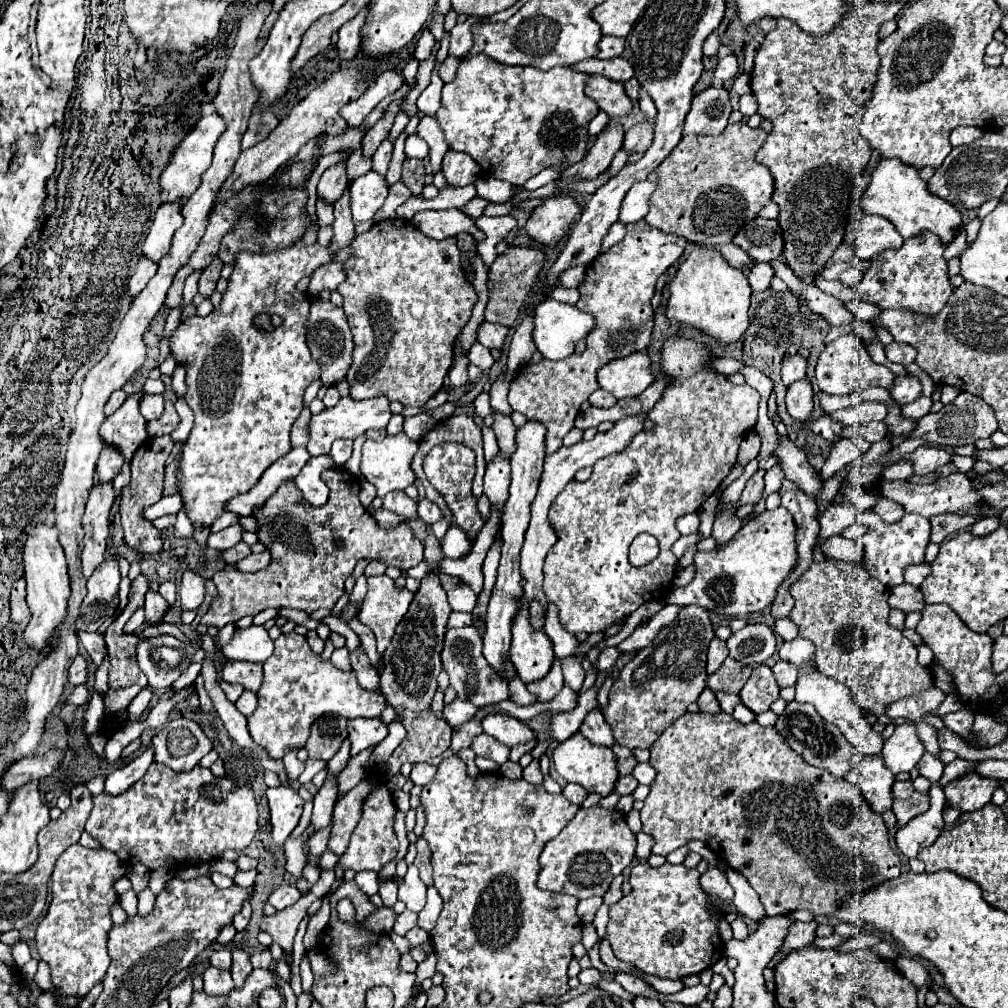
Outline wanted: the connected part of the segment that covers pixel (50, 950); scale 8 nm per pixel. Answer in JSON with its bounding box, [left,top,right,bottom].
[36,845,126,997]

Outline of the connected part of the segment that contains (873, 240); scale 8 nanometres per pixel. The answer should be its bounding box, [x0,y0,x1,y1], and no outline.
[858,215,904,259]

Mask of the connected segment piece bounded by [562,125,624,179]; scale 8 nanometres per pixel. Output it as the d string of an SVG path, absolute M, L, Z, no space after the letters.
M606 125L604 131L596 135L596 141L592 149L586 153L586 157L580 163L568 167L562 173L562 177L582 175L582 179L596 179L604 169L610 167L614 153L622 147L622 141L624 141L622 125Z

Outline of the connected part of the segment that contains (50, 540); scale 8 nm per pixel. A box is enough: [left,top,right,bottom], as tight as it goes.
[22,525,70,653]

